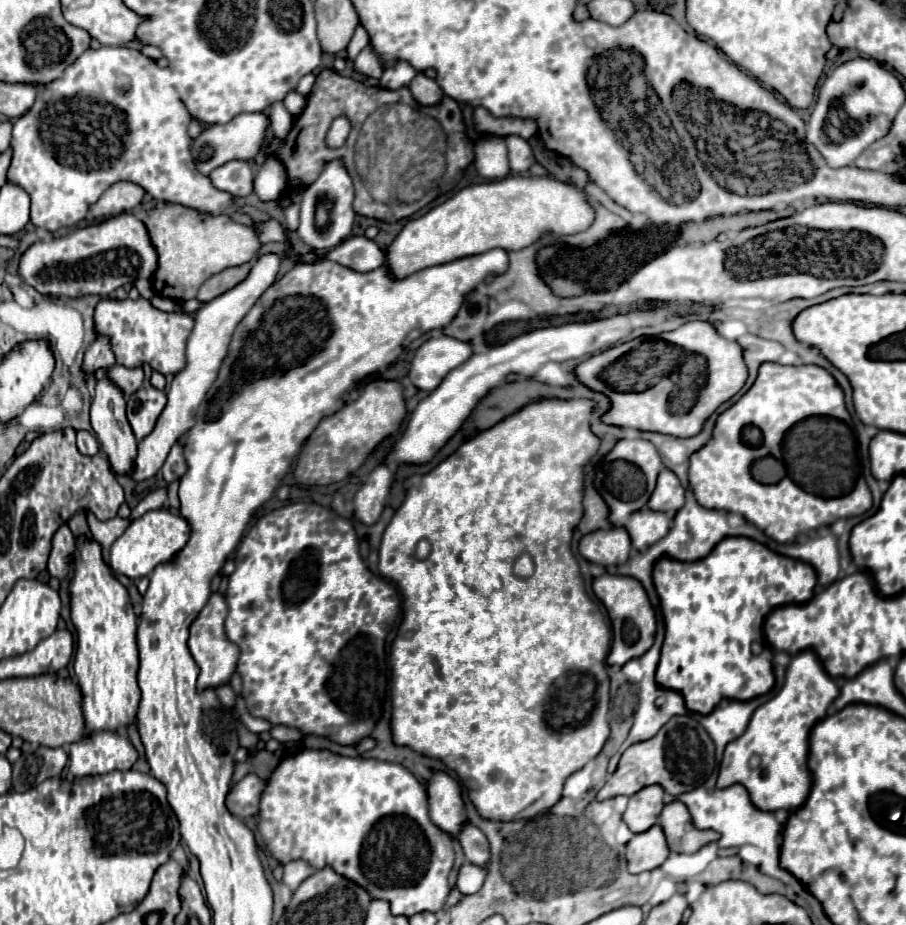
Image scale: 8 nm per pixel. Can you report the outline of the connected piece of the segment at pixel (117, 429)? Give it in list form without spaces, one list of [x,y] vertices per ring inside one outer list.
[[[108,368],[96,370],[94,380],[96,380],[96,388],[94,388],[96,394],[90,404],[92,430],[96,432],[96,438],[102,446],[102,450],[106,452],[112,468],[118,474],[128,474],[132,470],[132,460],[136,456],[136,436],[132,434],[132,428],[128,426],[126,398],[124,398],[124,394],[120,394],[120,390],[116,390],[116,386],[112,386],[112,382],[108,382]]]

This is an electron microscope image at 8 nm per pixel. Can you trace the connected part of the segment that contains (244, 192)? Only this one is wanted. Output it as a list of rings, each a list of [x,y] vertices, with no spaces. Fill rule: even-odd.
[[[232,160],[210,172],[210,180],[218,190],[232,194],[234,198],[244,198],[252,194],[252,170],[248,162]]]

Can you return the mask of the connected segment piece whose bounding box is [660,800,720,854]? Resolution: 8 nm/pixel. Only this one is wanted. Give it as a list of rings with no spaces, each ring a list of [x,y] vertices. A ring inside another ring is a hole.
[[[678,800],[664,806],[664,810],[660,814],[660,826],[666,834],[668,848],[672,852],[694,854],[700,848],[704,848],[706,844],[720,840],[720,834],[714,830],[698,830],[692,824],[688,808]]]

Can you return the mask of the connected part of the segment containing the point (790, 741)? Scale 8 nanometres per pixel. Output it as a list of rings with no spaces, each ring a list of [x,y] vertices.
[[[804,650],[804,652],[796,654],[788,666],[786,682],[784,682],[782,690],[772,700],[762,704],[752,714],[746,732],[726,746],[724,762],[722,762],[720,774],[718,774],[718,788],[742,784],[748,790],[752,804],[764,812],[774,812],[780,808],[792,812],[792,810],[796,810],[796,806],[802,806],[804,798],[808,798],[808,790],[812,786],[812,776],[808,774],[808,734],[810,734],[812,726],[816,726],[816,722],[826,718],[828,706],[838,696],[840,696],[840,688],[834,684],[830,674],[824,670],[824,666],[816,658],[816,654],[812,654],[812,650]]]

